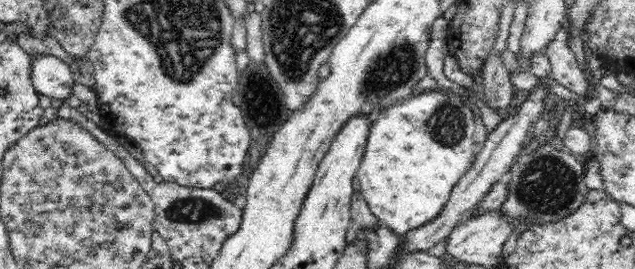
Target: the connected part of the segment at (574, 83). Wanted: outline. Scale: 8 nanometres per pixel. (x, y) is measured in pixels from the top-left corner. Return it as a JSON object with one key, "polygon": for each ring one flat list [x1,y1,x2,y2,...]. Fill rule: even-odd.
{"polygon":[[564,37,552,40,547,48,544,48,544,52,551,64,551,76,560,85,581,97,586,97,591,92,591,84,585,72,580,70,574,52]]}

